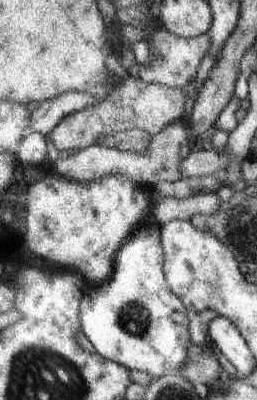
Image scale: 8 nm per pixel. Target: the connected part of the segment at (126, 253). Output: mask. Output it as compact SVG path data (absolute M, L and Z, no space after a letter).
M160 227L140 231L130 239L130 243L118 253L118 267L112 281L106 281L102 287L88 289L82 309L82 329L86 339L94 345L94 351L104 355L106 359L120 363L132 371L140 371L152 375L154 379L162 379L166 375L180 375L186 363L190 361L190 311L186 303L172 291L166 279L166 249L162 245Z

